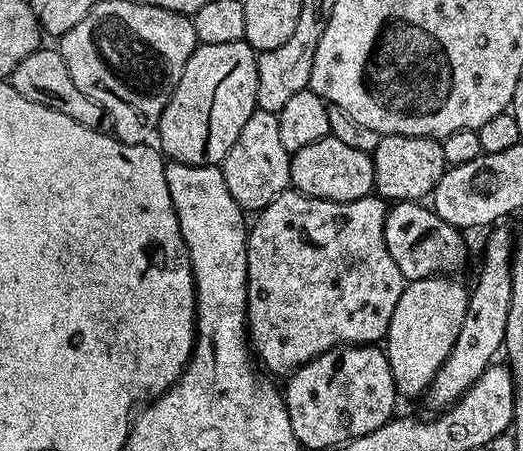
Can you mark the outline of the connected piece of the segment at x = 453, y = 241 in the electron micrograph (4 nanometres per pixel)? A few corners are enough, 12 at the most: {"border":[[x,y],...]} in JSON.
{"border":[[429,205],[387,209],[384,244],[407,280],[466,262],[463,231]]}

